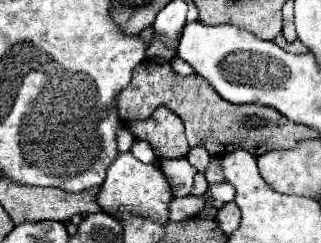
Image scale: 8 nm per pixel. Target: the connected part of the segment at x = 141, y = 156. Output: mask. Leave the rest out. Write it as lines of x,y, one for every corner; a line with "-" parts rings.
135,141
133,147
131,147
131,153
133,153
139,161
143,161
143,163
155,163
155,161
157,161
153,149
151,149
147,143
143,143
143,141

